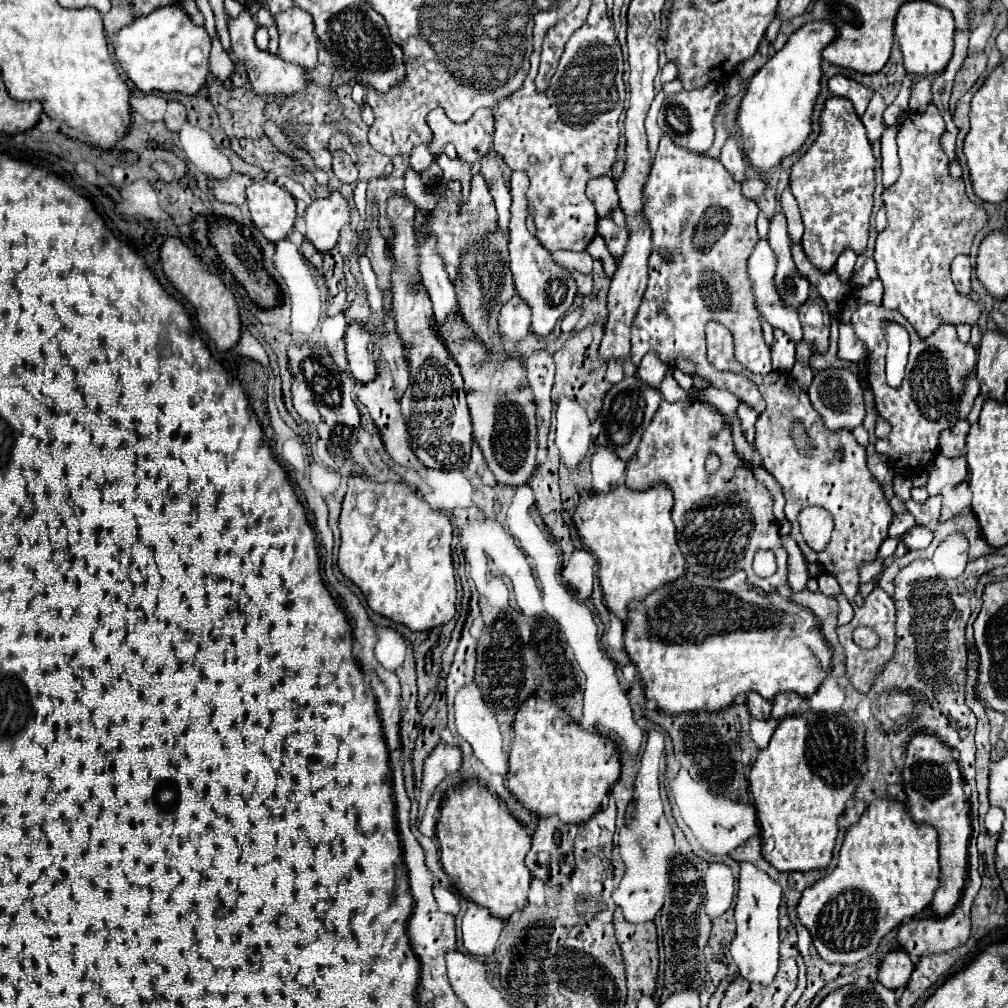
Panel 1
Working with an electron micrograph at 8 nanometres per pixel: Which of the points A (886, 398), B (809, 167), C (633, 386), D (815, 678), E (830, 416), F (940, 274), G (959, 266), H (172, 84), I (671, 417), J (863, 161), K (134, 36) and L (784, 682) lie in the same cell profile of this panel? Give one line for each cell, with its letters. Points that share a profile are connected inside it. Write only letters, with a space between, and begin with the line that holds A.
A
B J
C
D L
E
F
G
H K
I

